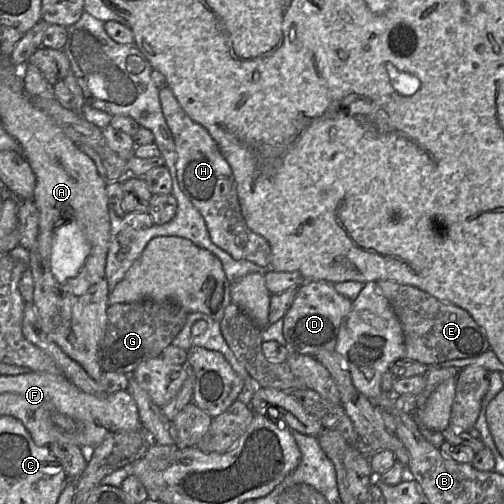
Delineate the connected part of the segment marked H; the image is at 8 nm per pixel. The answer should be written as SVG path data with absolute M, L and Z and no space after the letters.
M168 86L159 90L159 101L175 145L179 187L202 215L211 241L235 260L246 260L262 268L270 268L270 245L247 226L231 168L217 144L204 127L186 115Z

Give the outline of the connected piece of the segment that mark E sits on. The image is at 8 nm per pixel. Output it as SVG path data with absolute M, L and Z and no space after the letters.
M390 280L376 282L392 305L404 332L405 358L425 365L475 358L490 349L484 330L464 309L444 303L419 288Z

